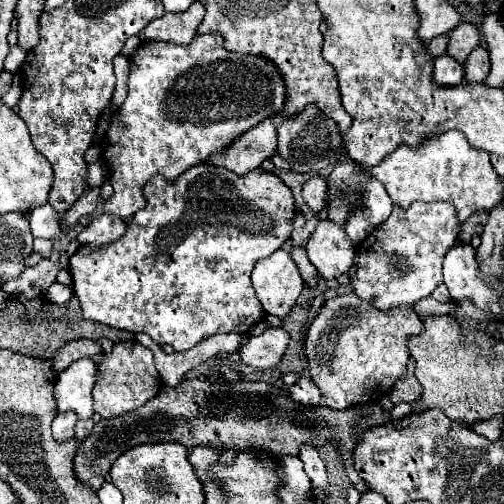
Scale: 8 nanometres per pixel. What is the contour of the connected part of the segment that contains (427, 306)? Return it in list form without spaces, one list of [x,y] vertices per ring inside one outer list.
[[[431,297],[421,299],[412,306],[419,316],[424,317],[429,314],[452,314],[457,310],[457,305],[455,303],[440,303]]]

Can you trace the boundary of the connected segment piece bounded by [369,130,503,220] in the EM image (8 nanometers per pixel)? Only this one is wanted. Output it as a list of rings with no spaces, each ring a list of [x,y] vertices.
[[[459,130],[431,138],[431,142],[425,142],[419,148],[399,146],[387,154],[381,164],[369,168],[369,172],[383,182],[395,204],[411,206],[415,200],[445,200],[457,208],[459,220],[465,220],[479,210],[491,210],[495,202],[503,202],[503,184],[489,162],[489,154],[485,150],[471,148]]]

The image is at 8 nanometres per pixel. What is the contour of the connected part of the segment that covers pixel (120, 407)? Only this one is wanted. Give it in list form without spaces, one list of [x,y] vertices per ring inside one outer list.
[[[137,340],[117,342],[113,344],[111,352],[103,354],[103,360],[99,364],[99,376],[93,386],[95,412],[99,412],[101,418],[113,418],[113,416],[125,414],[129,410],[143,406],[153,396],[157,396],[161,386],[163,386],[163,380],[155,368],[153,352],[141,346]]]

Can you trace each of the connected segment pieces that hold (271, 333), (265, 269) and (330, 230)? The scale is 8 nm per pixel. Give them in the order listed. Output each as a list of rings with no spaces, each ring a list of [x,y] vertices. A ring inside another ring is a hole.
[[[267,328],[259,336],[251,336],[245,346],[241,346],[241,362],[253,368],[271,368],[285,354],[289,344],[289,334],[283,328]]]
[[[283,248],[269,258],[259,260],[251,280],[263,310],[277,318],[285,318],[291,312],[303,290],[303,278],[289,252]]]
[[[319,220],[317,230],[307,242],[307,256],[325,280],[339,278],[353,266],[355,244],[349,242],[343,226],[331,220]]]

